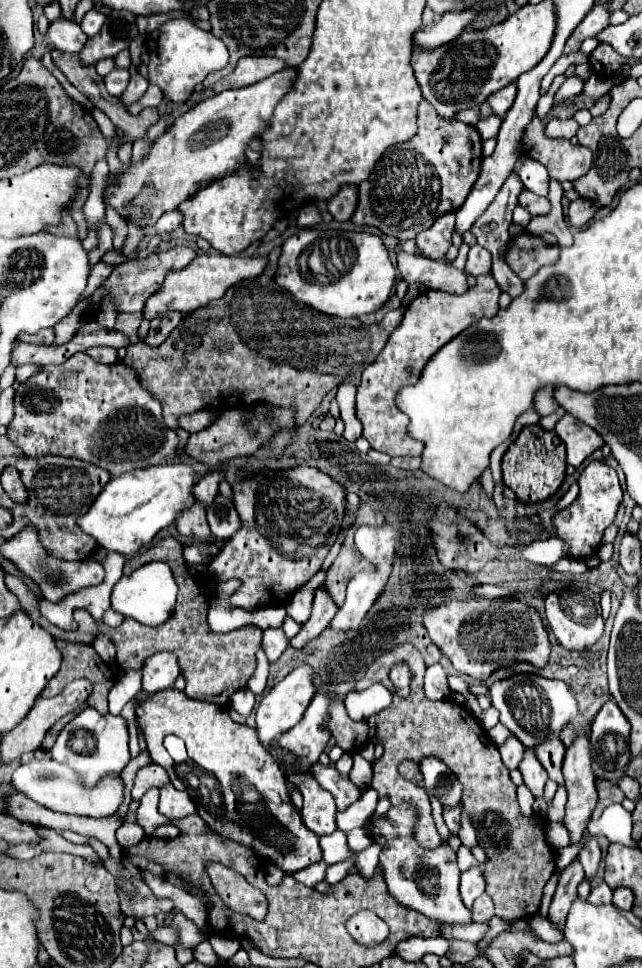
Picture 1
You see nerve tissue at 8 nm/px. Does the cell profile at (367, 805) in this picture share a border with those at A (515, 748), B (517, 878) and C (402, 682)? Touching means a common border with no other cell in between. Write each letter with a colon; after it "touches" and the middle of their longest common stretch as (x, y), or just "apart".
A: apart
B: touches (376, 791)
C: apart

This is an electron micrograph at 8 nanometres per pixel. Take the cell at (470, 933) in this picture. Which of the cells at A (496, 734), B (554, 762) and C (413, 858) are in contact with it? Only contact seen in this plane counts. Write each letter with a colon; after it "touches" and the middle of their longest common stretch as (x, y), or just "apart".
A: apart
B: apart
C: touches (454, 923)

